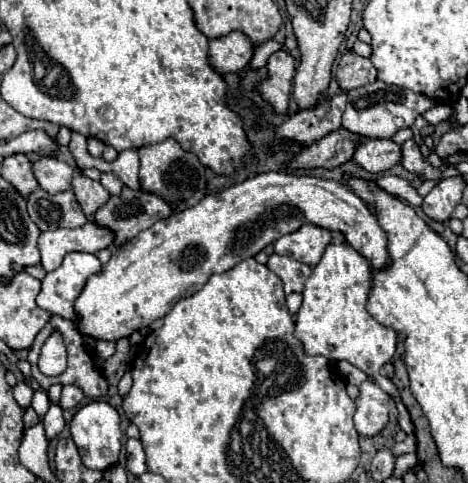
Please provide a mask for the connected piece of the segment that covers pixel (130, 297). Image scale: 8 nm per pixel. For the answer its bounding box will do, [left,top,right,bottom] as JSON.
[75,171,389,341]

